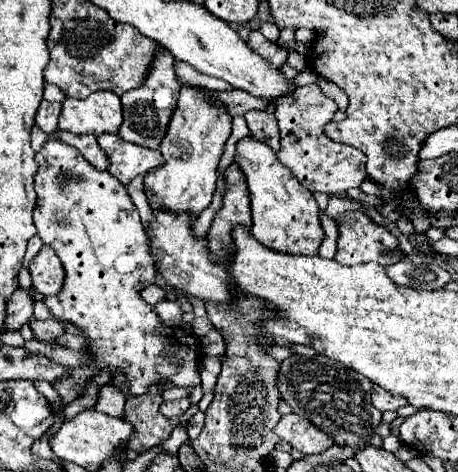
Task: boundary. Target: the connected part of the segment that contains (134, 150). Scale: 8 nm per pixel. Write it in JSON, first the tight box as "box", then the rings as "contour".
{"box":[98,134,164,184],"contour":[[[100,134],[98,144],[110,162],[108,172],[124,184],[164,162],[160,150],[148,150],[144,146],[126,142],[118,134]]]}

